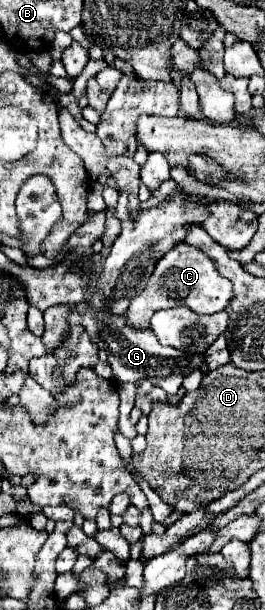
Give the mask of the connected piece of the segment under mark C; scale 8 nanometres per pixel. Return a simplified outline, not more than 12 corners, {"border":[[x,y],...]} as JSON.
{"border":[[180,242],[132,298],[126,322],[146,330],[156,310],[224,310],[232,282]]}

